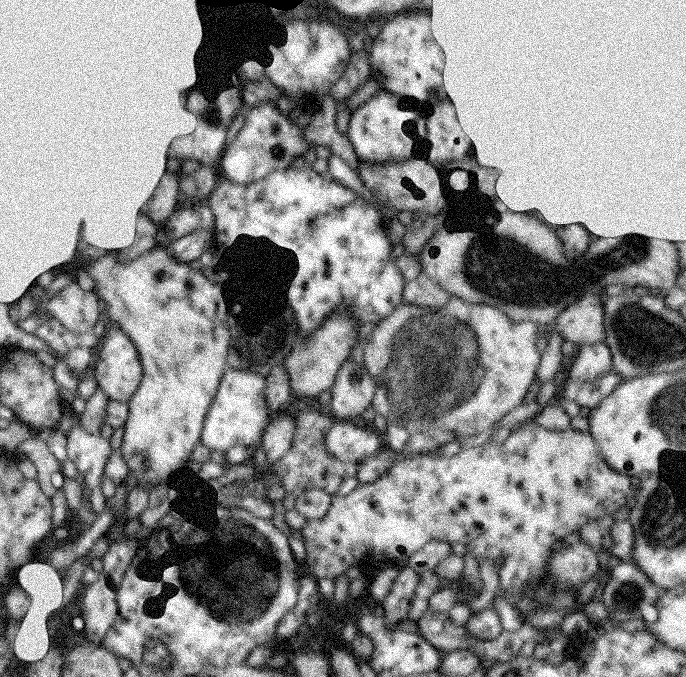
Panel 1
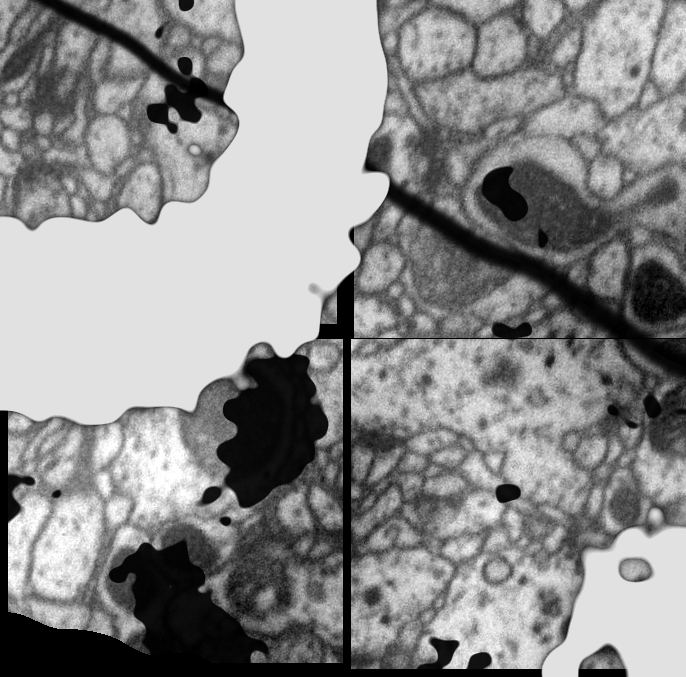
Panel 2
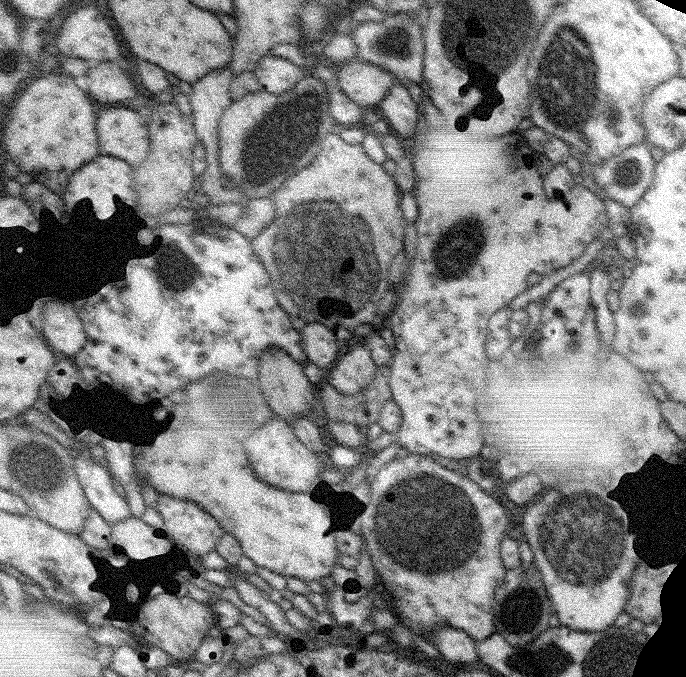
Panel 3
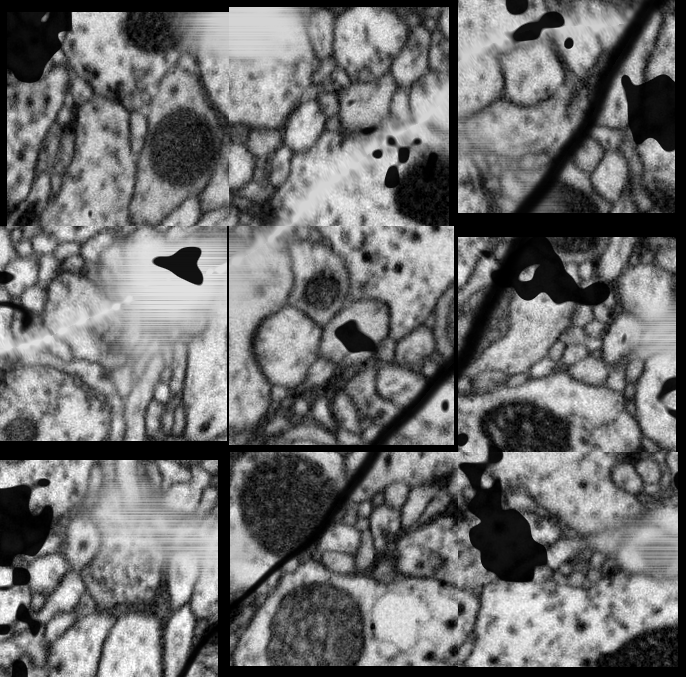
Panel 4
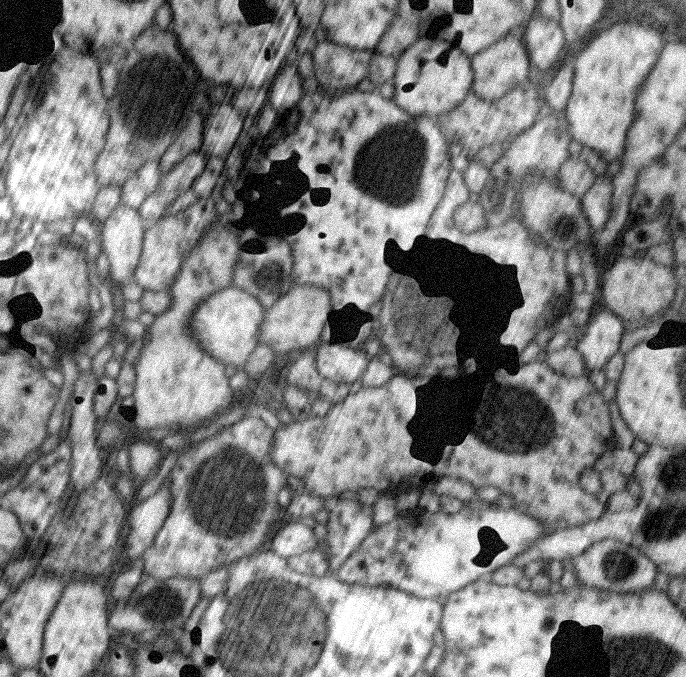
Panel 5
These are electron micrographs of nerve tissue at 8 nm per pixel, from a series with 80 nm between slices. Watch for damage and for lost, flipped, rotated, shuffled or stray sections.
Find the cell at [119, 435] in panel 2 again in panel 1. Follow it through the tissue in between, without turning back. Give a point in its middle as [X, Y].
[98, 607]

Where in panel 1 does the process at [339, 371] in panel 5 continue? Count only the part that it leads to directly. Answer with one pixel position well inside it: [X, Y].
[345, 442]

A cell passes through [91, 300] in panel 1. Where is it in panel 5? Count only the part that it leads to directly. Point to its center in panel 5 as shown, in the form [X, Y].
[124, 230]

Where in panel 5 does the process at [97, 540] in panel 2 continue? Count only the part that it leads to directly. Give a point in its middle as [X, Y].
[76, 637]

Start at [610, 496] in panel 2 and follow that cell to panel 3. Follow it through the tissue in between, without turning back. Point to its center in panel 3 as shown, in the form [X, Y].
[626, 177]

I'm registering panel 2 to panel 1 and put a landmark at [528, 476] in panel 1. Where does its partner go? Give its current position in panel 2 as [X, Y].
[547, 363]

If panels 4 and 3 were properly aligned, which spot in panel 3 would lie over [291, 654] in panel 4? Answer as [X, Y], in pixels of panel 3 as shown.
[589, 569]

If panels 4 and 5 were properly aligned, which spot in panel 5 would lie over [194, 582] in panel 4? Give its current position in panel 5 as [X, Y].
[146, 544]

